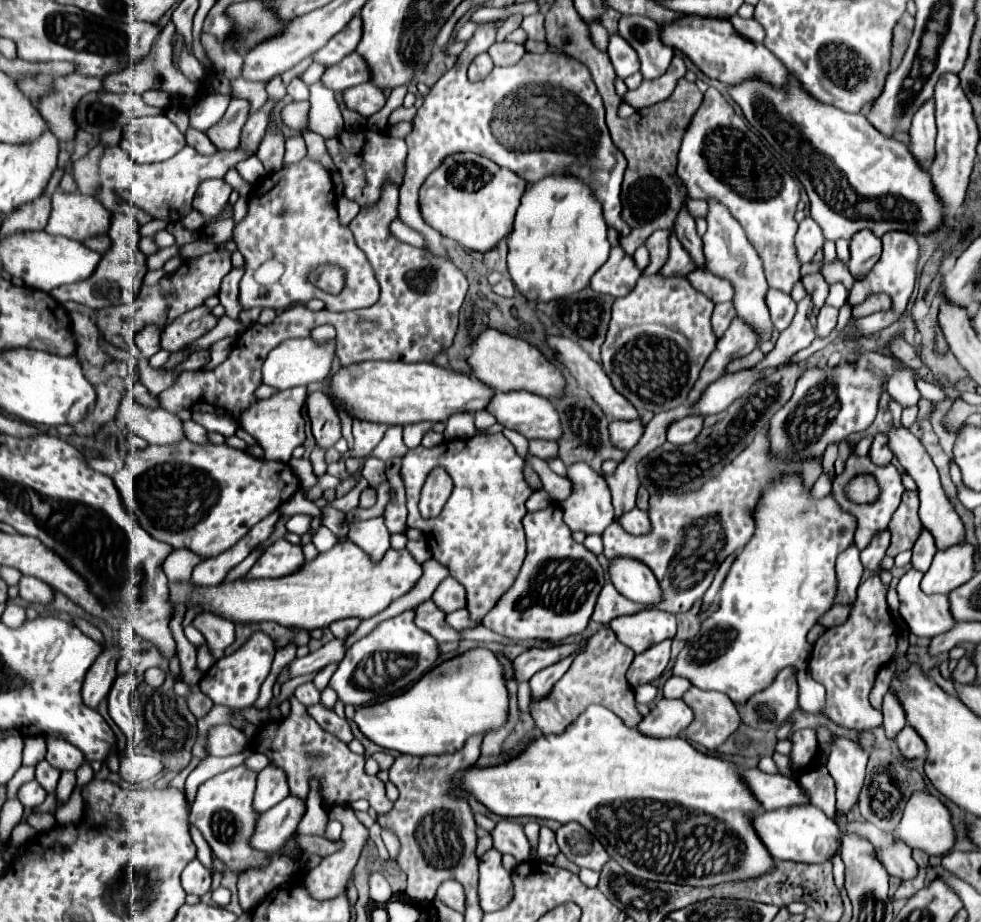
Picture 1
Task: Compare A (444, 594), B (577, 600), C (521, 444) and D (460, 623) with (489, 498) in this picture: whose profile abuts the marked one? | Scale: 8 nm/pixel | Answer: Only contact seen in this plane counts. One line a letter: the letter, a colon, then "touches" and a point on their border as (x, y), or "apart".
A: touches (463, 587)
B: touches (519, 570)
C: touches (513, 445)
D: touches (470, 616)

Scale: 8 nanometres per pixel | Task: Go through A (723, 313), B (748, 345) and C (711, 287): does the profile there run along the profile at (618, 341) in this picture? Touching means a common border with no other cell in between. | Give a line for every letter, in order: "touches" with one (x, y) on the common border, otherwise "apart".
A: touches (711, 322)
B: touches (701, 370)
C: touches (699, 290)

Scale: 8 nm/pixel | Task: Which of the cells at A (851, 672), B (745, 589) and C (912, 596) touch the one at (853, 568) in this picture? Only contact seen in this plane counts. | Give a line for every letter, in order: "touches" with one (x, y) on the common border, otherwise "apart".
A: touches (856, 594)
B: touches (835, 571)
C: apart

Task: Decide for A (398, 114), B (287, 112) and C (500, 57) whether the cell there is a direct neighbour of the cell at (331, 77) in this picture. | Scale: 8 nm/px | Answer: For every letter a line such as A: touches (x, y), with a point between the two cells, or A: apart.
A: apart
B: apart
C: apart

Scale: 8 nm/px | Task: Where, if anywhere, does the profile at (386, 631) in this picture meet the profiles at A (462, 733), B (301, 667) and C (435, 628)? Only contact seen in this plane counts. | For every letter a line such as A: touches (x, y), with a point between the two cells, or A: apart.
A: touches (400, 693)
B: touches (343, 656)
C: touches (423, 629)

